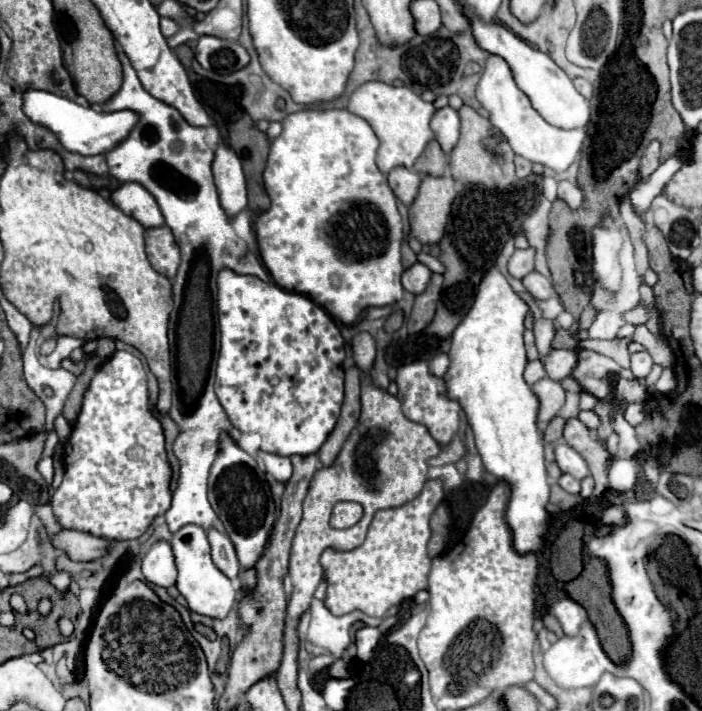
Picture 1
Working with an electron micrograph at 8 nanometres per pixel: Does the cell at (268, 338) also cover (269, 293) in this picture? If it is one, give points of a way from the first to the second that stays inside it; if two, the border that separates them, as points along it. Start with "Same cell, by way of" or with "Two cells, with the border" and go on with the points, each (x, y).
Same cell, by way of (263, 333), (276, 307)

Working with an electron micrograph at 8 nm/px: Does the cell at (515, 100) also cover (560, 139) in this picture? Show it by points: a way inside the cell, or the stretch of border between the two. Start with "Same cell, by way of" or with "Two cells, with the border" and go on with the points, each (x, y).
Same cell, by way of (527, 130)

